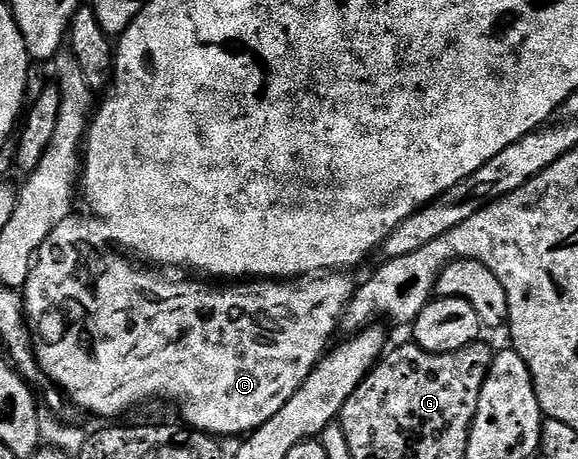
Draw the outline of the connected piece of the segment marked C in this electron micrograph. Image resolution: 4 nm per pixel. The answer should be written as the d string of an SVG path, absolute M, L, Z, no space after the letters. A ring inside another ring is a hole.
M72 214L65 221L55 226L51 234L48 234L46 240L43 241L41 248L36 252L36 257L33 261L29 277L23 287L23 295L25 297L25 318L29 325L29 331L33 333L33 352L37 355L37 364L41 367L42 377L44 377L46 381L49 379L50 382L53 383L50 385L56 386L60 389L60 391L64 393L68 399L70 396L70 398L73 399L83 411L94 412L97 416L121 416L128 410L128 408L133 408L136 404L145 404L148 400L170 400L173 404L185 404L184 423L196 431L207 432L214 438L237 438L241 436L240 432L242 432L242 434L248 434L252 432L253 429L266 424L271 418L275 418L275 414L279 414L279 410L283 410L283 406L287 406L287 402L291 399L291 397L293 397L295 390L299 390L299 386L303 386L303 382L311 374L313 367L320 362L322 356L326 355L327 349L330 347L329 339L332 338L333 331L335 333L338 331L341 316L345 312L345 305L348 304L349 299L352 298L355 291L355 283L353 284L352 278L349 277L352 275L345 270L334 270L328 274L317 274L312 278L290 278L288 280L262 280L260 278L253 278L248 282L229 282L224 286L217 286L221 288L212 288L212 286L209 285L212 283L209 282L201 282L205 284L196 284L193 280L168 280L165 276L156 276L156 274L153 273L156 271L154 271L152 267L141 266L145 268L136 268L136 266L132 264L134 261L125 254L117 254L121 256L103 257L97 264L97 272L93 272L93 248L87 241L84 240L83 237L81 237L81 231L84 230L85 224L81 220L76 220L76 218L77 216Z

